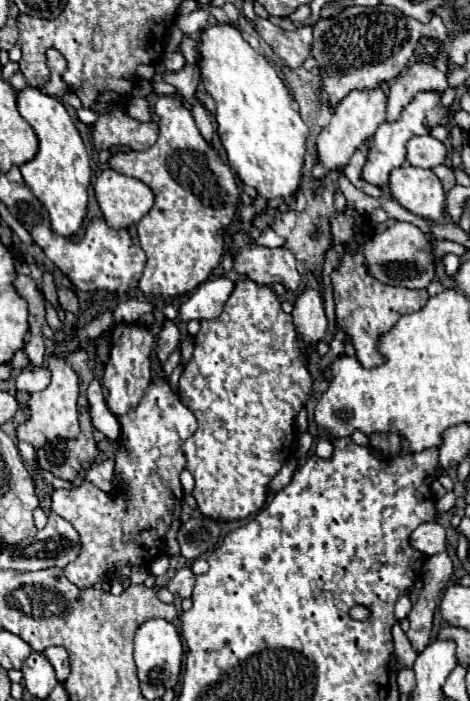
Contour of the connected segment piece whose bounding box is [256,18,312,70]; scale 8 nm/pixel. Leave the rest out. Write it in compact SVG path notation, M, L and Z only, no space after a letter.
M258 18L256 20L256 32L272 46L272 50L292 70L302 66L302 62L310 56L312 28L298 28L294 32L286 32L280 26L272 26L270 20Z

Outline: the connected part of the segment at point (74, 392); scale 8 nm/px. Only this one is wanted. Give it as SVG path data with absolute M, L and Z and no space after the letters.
M50 358L50 372L52 372L52 382L46 390L34 392L30 396L30 418L28 422L20 424L16 428L18 440L30 442L34 448L42 448L46 442L56 440L56 438L76 438L80 428L78 428L78 374L62 360L62 358Z

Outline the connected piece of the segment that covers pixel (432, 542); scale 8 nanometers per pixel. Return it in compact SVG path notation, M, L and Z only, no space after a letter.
M438 522L420 524L410 536L410 546L426 556L440 554L446 550L446 532Z

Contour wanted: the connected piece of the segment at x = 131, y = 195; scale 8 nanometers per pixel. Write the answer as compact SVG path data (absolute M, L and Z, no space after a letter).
M112 168L100 172L94 182L94 192L100 210L112 228L128 228L130 224L136 224L154 206L154 194L144 182L118 174Z

